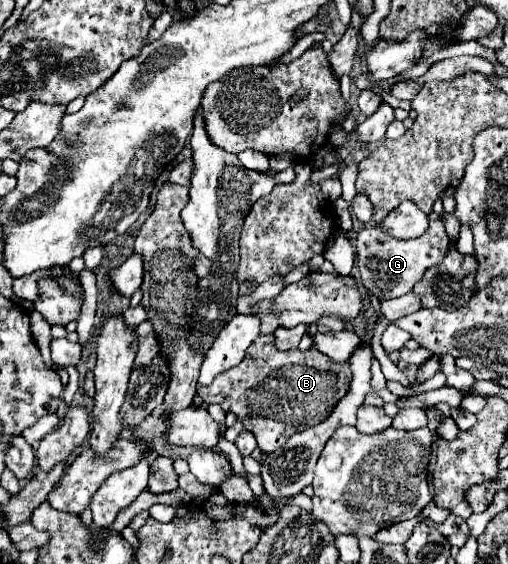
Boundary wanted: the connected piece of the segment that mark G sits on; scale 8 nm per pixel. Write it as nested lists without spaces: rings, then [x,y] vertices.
[[[440,220],[432,222],[428,226],[428,230],[420,238],[414,238],[414,240],[392,238],[386,232],[382,232],[380,226],[364,228],[356,238],[356,260],[358,260],[362,284],[372,294],[378,294],[380,300],[404,296],[424,276],[424,270],[442,264],[442,260],[448,252],[448,246],[450,246],[450,240],[448,240],[444,224]]]

